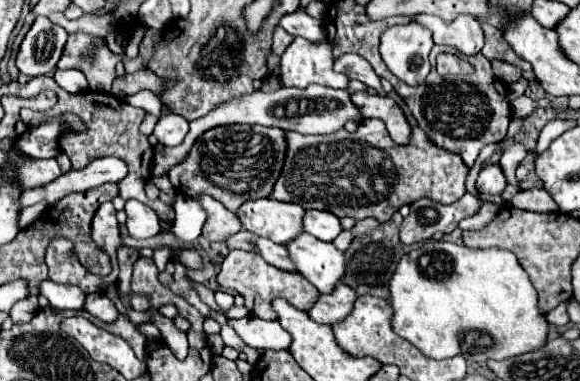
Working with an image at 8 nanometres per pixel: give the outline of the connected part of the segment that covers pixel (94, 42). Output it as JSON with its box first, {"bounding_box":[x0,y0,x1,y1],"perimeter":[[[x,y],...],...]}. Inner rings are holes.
{"bounding_box":[57,33,119,93],"perimeter":[[[85,33],[69,35],[69,43],[57,63],[57,69],[81,69],[87,75],[89,87],[93,91],[109,93],[111,83],[115,79],[115,65],[119,63],[119,55],[111,53],[99,37],[91,37]]]}

